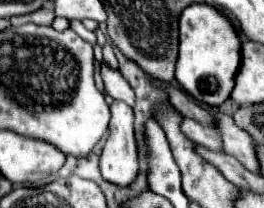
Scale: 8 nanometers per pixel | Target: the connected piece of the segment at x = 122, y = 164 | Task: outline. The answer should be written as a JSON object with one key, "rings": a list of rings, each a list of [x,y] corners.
{"rings":[[[114,100],[110,120],[110,136],[106,140],[104,152],[100,156],[100,170],[104,180],[118,186],[126,186],[134,180],[138,172],[138,154],[134,142],[134,112],[124,102]]]}

